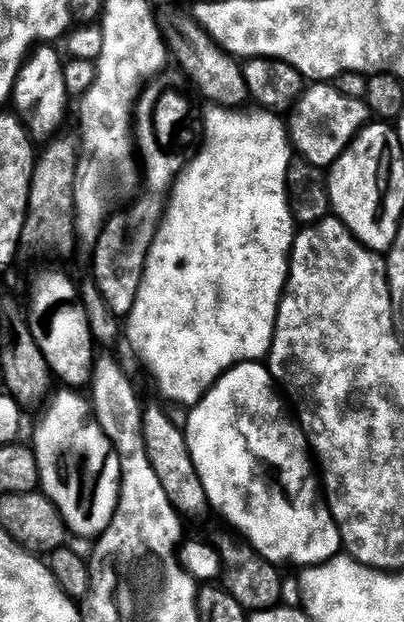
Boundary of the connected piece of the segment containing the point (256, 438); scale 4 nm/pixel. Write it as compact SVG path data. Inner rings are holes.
M265 362L238 363L231 371L225 371L225 373L214 382L213 389L211 389L195 407L189 408L187 415L190 416L187 417L186 423L184 422L184 430L186 432L186 444L190 450L190 456L196 465L196 473L204 485L204 493L208 497L211 508L213 508L215 512L218 510L219 513L239 531L237 534L241 536L249 546L253 547L262 558L268 560L268 562L275 565L295 563L298 569L305 569L307 567L315 567L317 563L327 563L328 560L335 558L335 556L343 550L343 545L342 538L340 537L340 529L332 517L330 507L326 504L323 492L320 490L320 479L316 474L316 463L312 458L310 443L302 431L302 424L291 414L288 407L288 412L286 412L285 406L287 407L287 404L284 402L283 396L280 394L273 377L270 376L269 366L267 366Z

